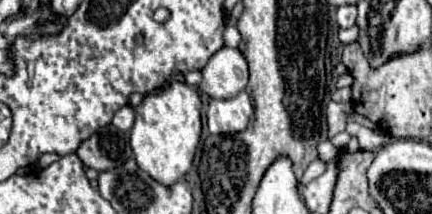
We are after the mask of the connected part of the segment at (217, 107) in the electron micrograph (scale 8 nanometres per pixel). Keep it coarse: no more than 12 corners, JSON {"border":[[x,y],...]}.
{"border":[[246,91],[210,101],[213,135],[246,129],[254,107]]}

